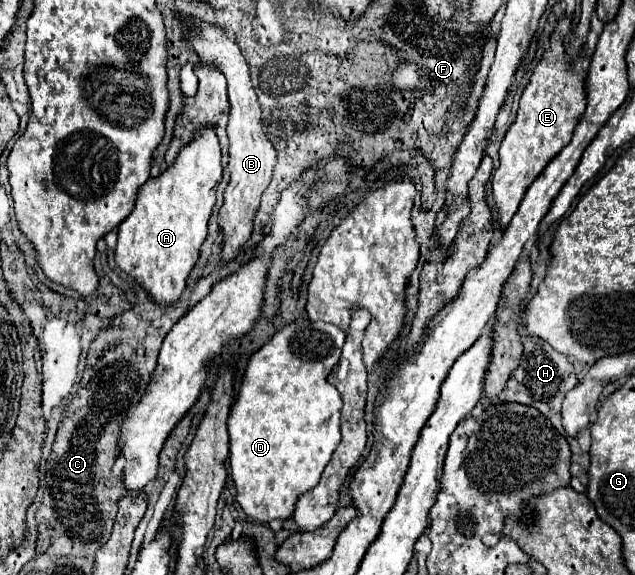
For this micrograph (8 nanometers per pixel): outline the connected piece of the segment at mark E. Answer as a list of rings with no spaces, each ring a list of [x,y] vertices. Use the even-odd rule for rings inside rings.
[[[561,17],[551,33],[549,47],[545,49],[541,61],[537,63],[529,79],[529,85],[523,89],[517,119],[501,143],[501,165],[493,175],[493,195],[501,227],[509,225],[527,187],[539,177],[545,165],[571,141],[573,129],[585,113],[585,69],[581,67],[583,55],[577,57],[577,65],[569,65],[563,45],[567,33],[569,17]]]

